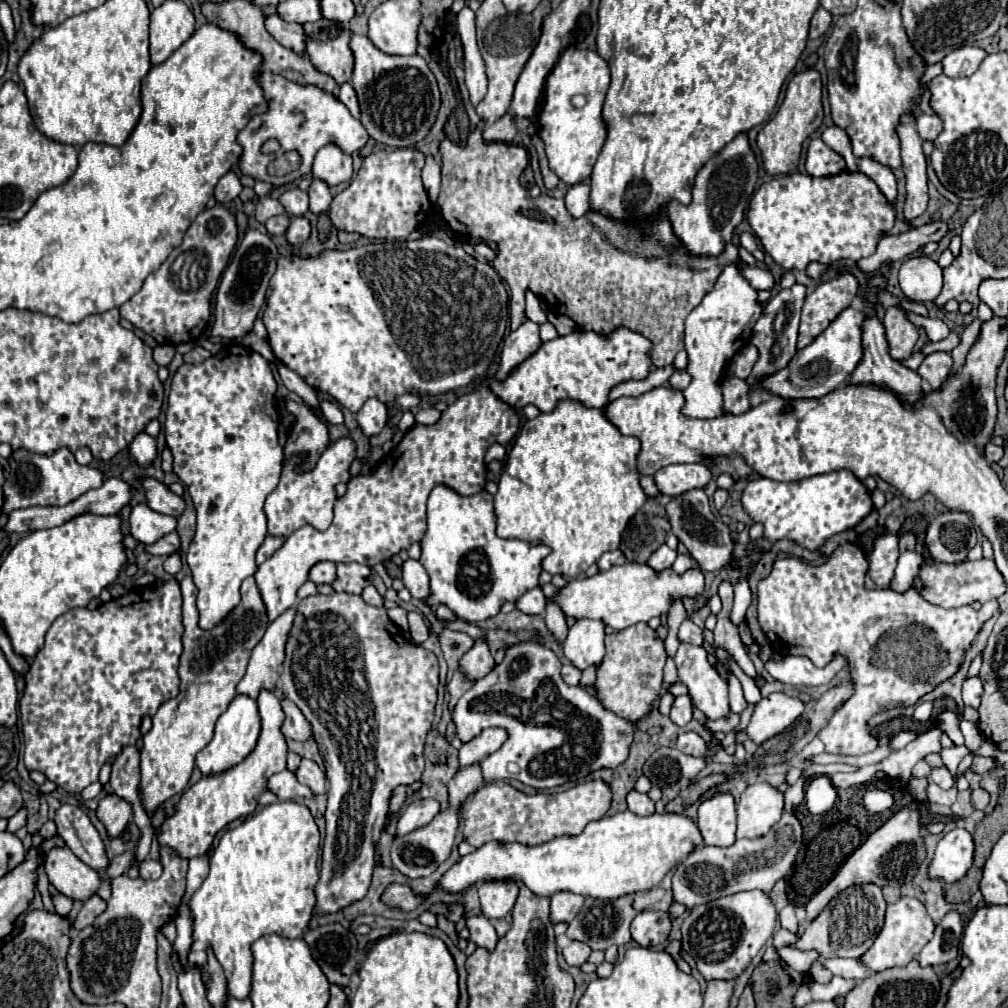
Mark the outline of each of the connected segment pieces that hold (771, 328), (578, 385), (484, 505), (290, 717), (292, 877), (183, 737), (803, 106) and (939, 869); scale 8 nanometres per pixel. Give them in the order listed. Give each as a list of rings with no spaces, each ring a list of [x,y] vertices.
[[[795,284],[793,288],[789,290],[779,290],[765,306],[765,314],[761,314],[761,318],[757,320],[755,328],[753,328],[753,336],[751,336],[751,342],[757,346],[759,350],[759,358],[749,374],[749,378],[745,380],[747,386],[749,386],[749,396],[753,392],[757,392],[755,384],[773,376],[775,372],[783,370],[789,360],[795,356],[797,348],[795,348],[795,342],[797,342],[797,328],[799,328],[799,314],[801,314],[801,306],[803,306],[803,300],[805,300],[805,286],[801,284]]]
[[[619,328],[609,338],[595,332],[573,332],[541,344],[539,350],[513,368],[505,380],[493,380],[489,388],[515,408],[533,404],[541,412],[553,412],[561,400],[575,400],[587,408],[603,408],[615,384],[641,380],[649,374],[649,346],[651,342],[647,338],[625,328]]]
[[[437,484],[433,490],[431,490],[431,494],[429,494],[429,500],[427,500],[427,532],[425,532],[425,536],[423,536],[423,540],[421,540],[421,558],[419,558],[419,562],[425,566],[425,570],[429,572],[429,578],[431,578],[431,590],[433,590],[433,594],[429,596],[429,600],[427,600],[427,604],[429,606],[437,606],[437,604],[445,604],[445,606],[449,606],[453,612],[455,612],[455,616],[459,616],[459,618],[463,618],[463,620],[467,620],[467,622],[479,622],[479,620],[487,620],[487,618],[491,618],[491,616],[495,616],[497,612],[499,612],[499,608],[501,608],[501,604],[503,602],[507,602],[507,600],[517,600],[521,594],[525,594],[527,590],[531,590],[531,588],[535,588],[535,586],[539,586],[539,574],[541,574],[541,560],[545,558],[549,554],[549,548],[547,546],[541,546],[539,542],[531,542],[531,544],[527,544],[527,542],[521,542],[521,540],[503,540],[503,538],[499,538],[497,534],[495,534],[495,510],[493,510],[493,496],[489,494],[489,492],[477,492],[477,494],[473,494],[473,496],[461,496],[461,494],[457,494],[455,490],[451,490],[449,486],[445,486],[445,484]]]
[[[287,700],[283,702],[285,706],[285,722],[281,726],[281,732],[285,734],[285,738],[297,740],[297,742],[307,742],[313,738],[313,730],[311,724],[307,722],[307,718],[303,716],[303,712],[295,706],[295,702]]]
[[[285,800],[285,802],[275,802],[275,804],[269,804],[265,806],[263,810],[259,810],[257,814],[249,816],[247,820],[243,820],[237,828],[231,828],[223,834],[223,838],[219,840],[213,856],[211,856],[211,870],[209,870],[209,876],[205,878],[205,882],[201,884],[201,888],[193,894],[191,898],[191,910],[193,910],[193,954],[189,954],[189,958],[193,958],[193,964],[197,966],[205,966],[205,946],[207,944],[213,944],[213,950],[217,954],[217,960],[221,962],[223,970],[225,970],[225,976],[227,976],[227,982],[229,982],[229,994],[233,998],[247,998],[249,996],[249,990],[251,990],[251,944],[265,936],[265,934],[279,934],[283,938],[301,938],[309,920],[311,920],[311,914],[313,914],[313,906],[315,906],[315,882],[319,878],[319,870],[317,870],[317,858],[319,858],[319,828],[309,812],[307,806],[303,804],[297,804],[293,800]]]
[[[185,576],[181,580],[181,592],[183,592],[183,626],[185,626],[183,654],[181,654],[181,666],[179,666],[181,692],[179,692],[177,698],[165,702],[157,710],[157,714],[153,716],[153,728],[143,736],[139,798],[141,798],[141,804],[147,812],[155,812],[159,808],[159,804],[163,804],[171,796],[183,792],[183,788],[187,786],[187,782],[191,778],[191,772],[195,768],[197,752],[201,748],[205,748],[209,744],[209,740],[213,738],[213,726],[215,726],[217,718],[225,712],[225,706],[229,706],[229,702],[235,698],[235,694],[237,694],[235,688],[241,682],[241,678],[245,676],[245,668],[247,668],[251,650],[263,638],[263,634],[269,626],[265,606],[261,602],[261,594],[257,594],[255,578],[247,578],[243,582],[243,586],[241,586],[241,596],[243,596],[241,604],[229,614],[229,618],[221,626],[215,626],[209,634],[197,626],[197,606],[195,606],[197,586],[195,586],[191,576]]]
[[[807,70],[801,74],[795,74],[785,92],[785,100],[779,106],[775,118],[763,126],[763,130],[757,136],[757,146],[761,150],[761,160],[763,160],[763,170],[769,176],[777,174],[791,174],[797,170],[799,156],[801,156],[801,146],[803,140],[809,138],[823,122],[823,106],[821,106],[821,76],[817,70]]]
[[[955,828],[939,840],[927,876],[929,880],[939,880],[941,884],[953,884],[967,874],[971,864],[973,836],[967,830]]]

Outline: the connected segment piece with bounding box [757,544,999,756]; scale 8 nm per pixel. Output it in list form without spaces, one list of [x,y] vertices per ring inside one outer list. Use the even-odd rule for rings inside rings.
[[[843,544],[821,566],[809,566],[797,558],[779,558],[771,574],[757,586],[757,618],[771,646],[779,654],[785,654],[787,650],[790,655],[806,656],[819,668],[827,666],[835,654],[843,654],[847,658],[849,680],[855,692],[819,732],[819,740],[825,744],[825,752],[855,756],[853,750],[861,750],[861,746],[869,744],[869,750],[875,750],[877,738],[873,738],[867,730],[871,716],[897,706],[913,706],[937,684],[957,674],[965,660],[965,652],[977,638],[981,626],[999,610],[997,602],[987,602],[981,610],[973,610],[969,604],[945,610],[927,602],[917,588],[909,588],[905,592],[895,592],[891,588],[867,590],[863,580],[868,568],[867,557],[859,546]]]

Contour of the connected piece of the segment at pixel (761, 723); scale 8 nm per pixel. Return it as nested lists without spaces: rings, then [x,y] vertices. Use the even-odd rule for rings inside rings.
[[[783,692],[769,694],[767,698],[755,704],[745,732],[755,744],[761,744],[781,734],[783,728],[793,724],[803,714],[803,710],[805,704],[799,698],[785,696]]]

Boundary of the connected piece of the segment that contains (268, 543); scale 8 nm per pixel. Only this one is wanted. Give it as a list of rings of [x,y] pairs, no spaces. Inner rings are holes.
[[[267,536],[261,548],[257,550],[257,564],[263,564],[267,558],[271,558],[283,546],[283,542],[285,542],[283,536]]]

